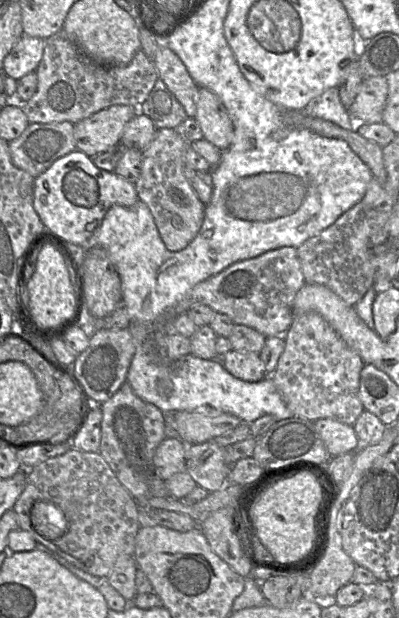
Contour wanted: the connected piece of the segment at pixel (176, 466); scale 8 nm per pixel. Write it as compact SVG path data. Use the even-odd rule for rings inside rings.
M166 437L157 447L153 462L157 475L167 480L186 471L187 444L179 437Z

